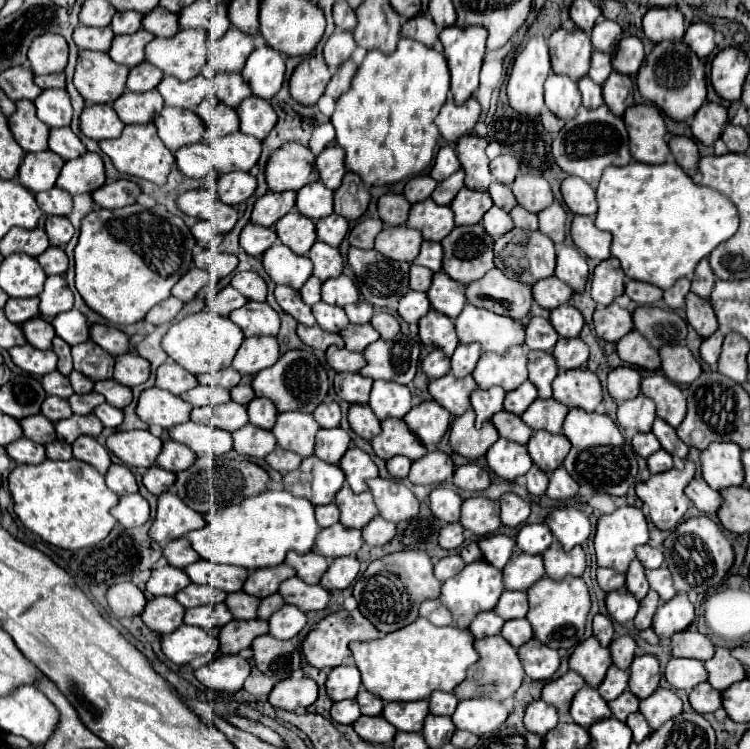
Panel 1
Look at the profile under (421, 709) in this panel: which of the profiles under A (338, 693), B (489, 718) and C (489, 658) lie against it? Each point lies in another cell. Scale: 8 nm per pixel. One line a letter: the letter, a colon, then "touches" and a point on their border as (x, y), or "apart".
A: apart
B: apart
C: apart

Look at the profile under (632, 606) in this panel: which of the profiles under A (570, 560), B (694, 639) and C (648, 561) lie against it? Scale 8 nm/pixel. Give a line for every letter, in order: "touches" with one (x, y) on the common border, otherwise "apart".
A: apart
B: apart
C: apart

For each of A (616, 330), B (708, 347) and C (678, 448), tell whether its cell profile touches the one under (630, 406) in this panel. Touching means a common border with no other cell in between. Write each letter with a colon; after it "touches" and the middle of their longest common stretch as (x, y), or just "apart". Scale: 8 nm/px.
A: apart
B: apart
C: touches (653, 423)

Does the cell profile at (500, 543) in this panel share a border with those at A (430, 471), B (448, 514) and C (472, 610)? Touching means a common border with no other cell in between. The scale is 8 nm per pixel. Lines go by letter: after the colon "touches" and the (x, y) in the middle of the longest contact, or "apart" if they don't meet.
A: apart
B: apart
C: touches (492, 564)

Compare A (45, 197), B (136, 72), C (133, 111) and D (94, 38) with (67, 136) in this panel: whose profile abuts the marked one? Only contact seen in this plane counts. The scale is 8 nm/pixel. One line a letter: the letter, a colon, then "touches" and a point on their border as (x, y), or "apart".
A: apart
B: apart
C: apart
D: apart

